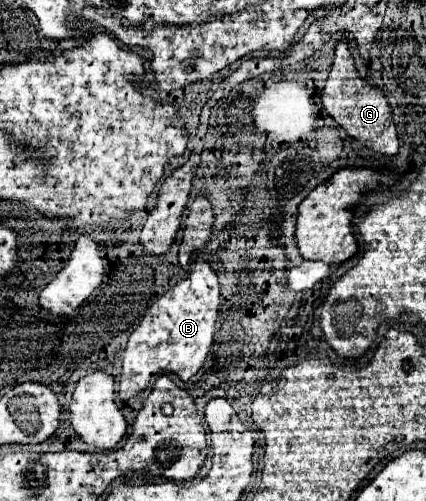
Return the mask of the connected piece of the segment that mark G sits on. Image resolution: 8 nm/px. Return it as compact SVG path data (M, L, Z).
M340 39L336 43L334 51L334 65L330 69L330 75L326 79L326 87L322 91L322 103L328 115L346 129L346 133L370 149L384 153L388 157L398 153L398 135L392 121L392 109L388 103L386 93L380 87L370 85L366 79L360 79L360 73L356 71L354 57L350 53L350 45L346 39Z

